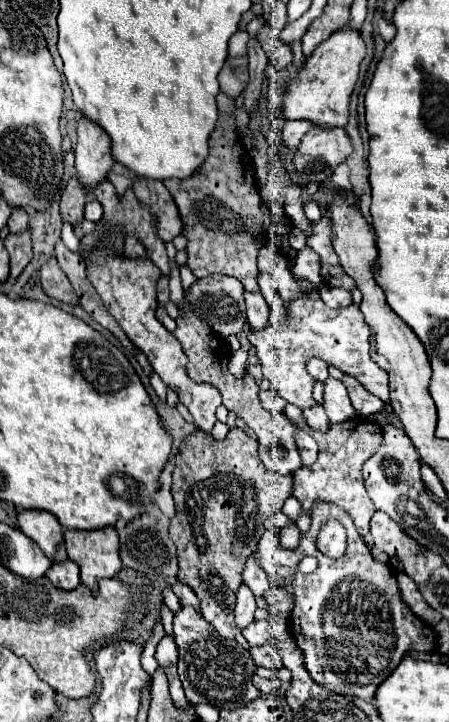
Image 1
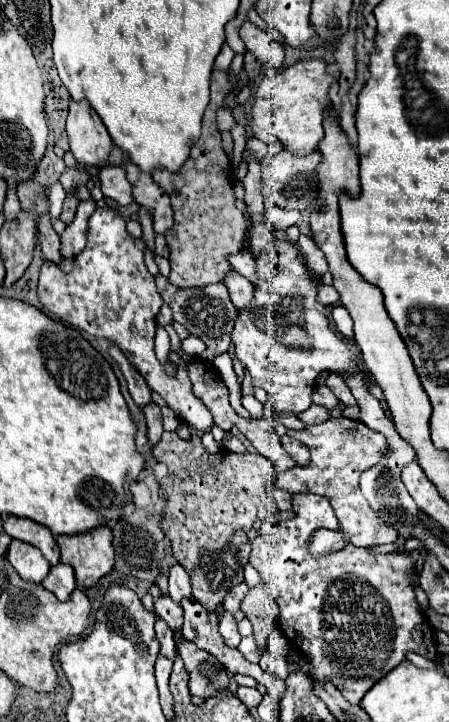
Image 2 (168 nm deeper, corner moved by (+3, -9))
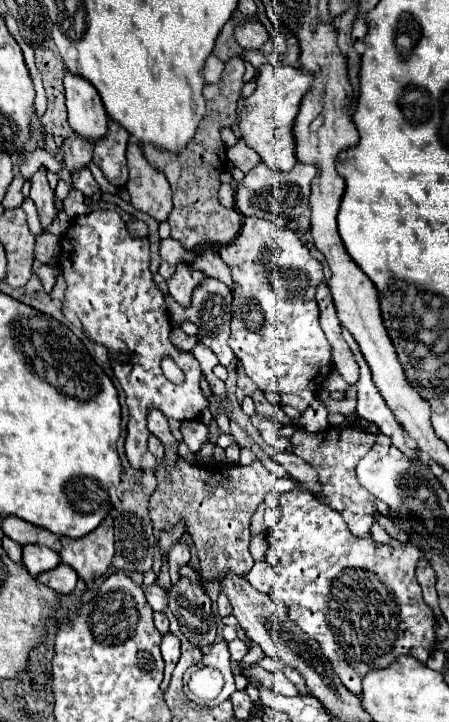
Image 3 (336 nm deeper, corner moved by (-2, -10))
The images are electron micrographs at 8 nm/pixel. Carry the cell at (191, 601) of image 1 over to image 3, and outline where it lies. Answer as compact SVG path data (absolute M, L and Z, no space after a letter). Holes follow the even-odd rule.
M176 542L174 548L170 550L170 556L168 556L168 564L170 564L170 578L172 578L172 584L176 584L180 580L180 568L186 566L190 560L190 550L184 542Z

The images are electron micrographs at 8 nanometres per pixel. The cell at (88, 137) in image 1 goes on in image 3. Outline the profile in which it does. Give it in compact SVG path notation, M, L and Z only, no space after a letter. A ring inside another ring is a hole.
M66 72L64 88L70 128L90 144L102 140L108 134L108 114L94 86L84 78Z

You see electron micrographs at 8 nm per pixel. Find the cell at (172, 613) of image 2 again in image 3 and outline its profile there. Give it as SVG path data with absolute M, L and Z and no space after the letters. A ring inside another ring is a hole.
M152 584L148 588L144 588L144 594L146 594L146 600L150 602L152 610L158 610L158 612L164 612L168 608L168 596L170 592L158 584ZM150 594L150 596L148 596Z

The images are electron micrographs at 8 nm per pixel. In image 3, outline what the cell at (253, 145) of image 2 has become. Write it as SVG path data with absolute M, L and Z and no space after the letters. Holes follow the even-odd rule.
M238 140L236 146L228 148L226 156L242 172L250 172L260 162L260 156L256 156L256 152L252 152L252 148L248 148L248 144L244 144L244 140Z

